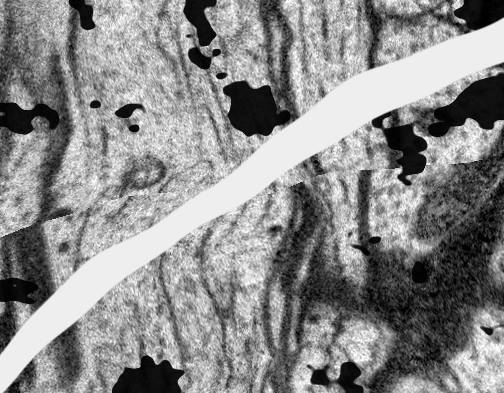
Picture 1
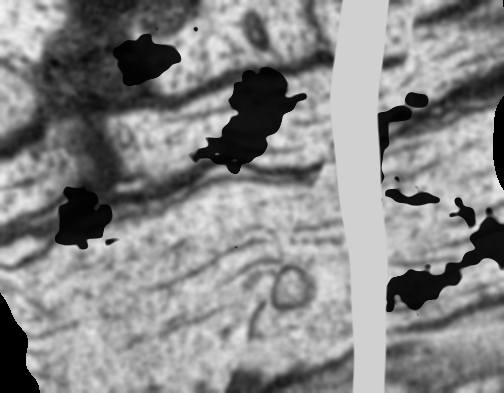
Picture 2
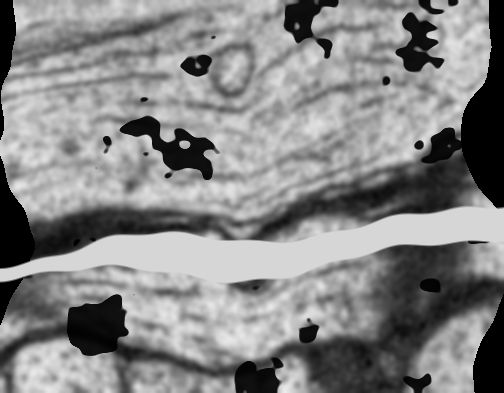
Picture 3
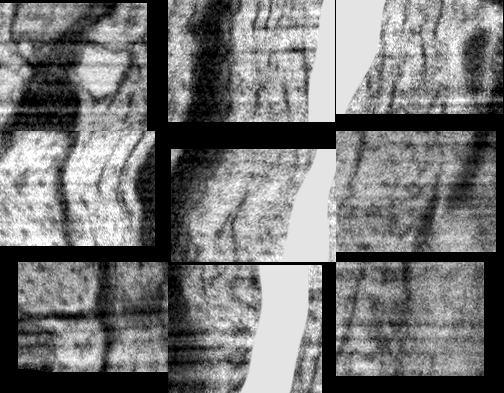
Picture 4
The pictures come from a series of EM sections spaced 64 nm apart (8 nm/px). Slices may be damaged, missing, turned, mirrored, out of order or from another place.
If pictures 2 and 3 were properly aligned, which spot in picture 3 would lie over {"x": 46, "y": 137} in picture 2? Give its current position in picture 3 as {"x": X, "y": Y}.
{"x": 436, "y": 302}

